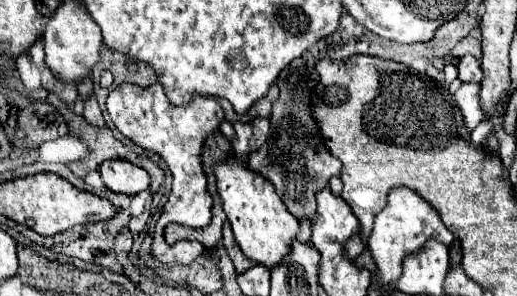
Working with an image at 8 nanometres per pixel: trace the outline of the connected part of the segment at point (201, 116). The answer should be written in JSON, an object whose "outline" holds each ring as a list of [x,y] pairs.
{"outline":[[[121,83],[117,89],[113,89],[109,93],[107,111],[109,111],[115,127],[125,137],[129,137],[133,143],[137,143],[143,149],[157,151],[165,159],[167,167],[173,173],[173,191],[169,195],[167,205],[163,207],[159,221],[157,221],[151,255],[167,265],[193,263],[203,253],[205,247],[199,241],[177,241],[177,243],[169,245],[163,237],[163,229],[169,223],[183,223],[187,227],[197,229],[197,227],[209,225],[209,221],[211,221],[211,203],[213,201],[207,191],[207,179],[205,179],[205,173],[201,167],[199,151],[203,147],[205,137],[211,135],[213,131],[217,131],[223,121],[221,105],[215,99],[205,99],[205,97],[195,97],[187,105],[171,105],[159,83],[155,83],[151,87]]]}

